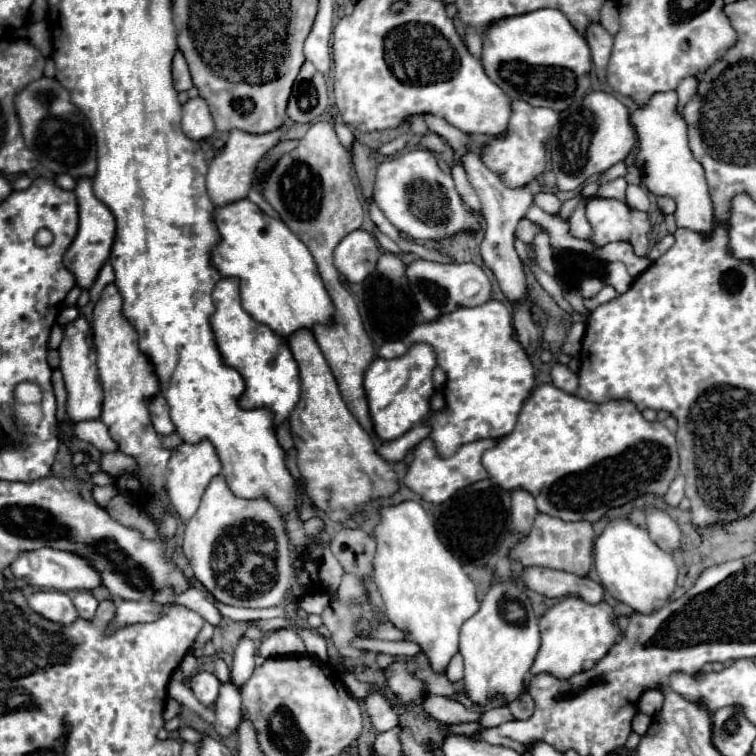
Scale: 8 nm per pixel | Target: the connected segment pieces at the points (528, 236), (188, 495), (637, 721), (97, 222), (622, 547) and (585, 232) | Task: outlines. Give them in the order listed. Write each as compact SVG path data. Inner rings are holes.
M522 218L522 220L518 222L518 226L516 226L516 236L518 236L522 242L526 242L528 246L534 248L534 236L538 234L538 230L540 230L540 226L538 226L536 222L532 222L532 220L528 220L528 218Z
M202 440L198 444L186 444L182 442L172 450L170 462L168 462L168 498L174 508L174 512L180 516L182 522L190 520L200 504L200 496L204 494L208 482L212 476L218 476L222 470L218 454L210 440Z
M638 712L636 716L634 716L634 720L632 720L632 728L642 736L646 730L648 730L648 726L650 726L650 722L652 722L652 718L650 716L646 716L646 714L642 714L642 712Z
M78 178L76 180L76 188L74 188L74 194L78 198L80 226L78 226L76 238L72 240L70 248L64 254L64 264L66 264L66 268L72 268L72 274L76 276L76 284L80 288L90 288L92 282L98 276L98 270L102 268L102 264L110 256L110 248L112 248L116 224L114 224L114 216L108 210L108 206L102 204L100 200L96 200L96 196L92 192L92 178Z
M628 518L610 520L594 542L594 566L606 592L632 606L640 614L656 610L656 600L668 600L676 588L678 566L670 552L662 550L646 532Z
M584 202L578 204L578 208L570 216L570 230L576 238L586 240L592 234L592 228L588 228L588 222L584 220Z

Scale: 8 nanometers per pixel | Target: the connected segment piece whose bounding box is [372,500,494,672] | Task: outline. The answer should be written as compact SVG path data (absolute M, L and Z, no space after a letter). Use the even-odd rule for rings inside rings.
M414 500L396 506L382 506L380 522L374 528L376 556L372 578L382 594L388 620L418 642L428 656L434 672L444 672L450 658L458 652L460 624L480 608L476 593L488 592L493 569L487 566L464 566L452 560L450 550L435 528L435 520Z

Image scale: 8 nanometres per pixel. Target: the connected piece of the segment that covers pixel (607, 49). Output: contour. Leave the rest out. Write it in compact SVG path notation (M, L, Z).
M590 24L586 30L586 40L588 40L590 52L592 52L596 76L598 76L598 80L604 80L606 64L610 60L610 52L612 52L612 44L614 44L614 36L608 34L600 24Z

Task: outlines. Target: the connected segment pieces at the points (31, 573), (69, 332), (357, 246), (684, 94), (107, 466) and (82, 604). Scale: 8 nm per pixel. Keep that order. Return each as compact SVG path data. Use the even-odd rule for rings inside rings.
M40 548L32 552L22 552L14 564L10 564L10 570L16 578L26 580L28 584L34 584L38 588L54 588L60 592L68 590L92 590L100 586L100 574L80 556L72 556L72 552L62 552L54 548Z
M80 314L74 322L64 326L64 340L58 348L60 352L60 370L64 374L64 384L68 392L68 418L72 422L80 420L96 420L100 418L100 404L102 404L102 388L100 388L100 378L98 378L98 368L96 368L96 348L92 344L92 334L90 326L84 314Z
M358 228L346 234L336 246L334 266L348 282L362 282L376 270L380 254L382 252L376 244L376 238L370 232Z
M686 78L686 80L682 80L682 84L680 84L680 88L678 88L678 92L680 92L680 106L686 104L686 102L690 100L690 94L696 92L694 86L696 86L696 80L694 80L694 78Z
M102 452L100 454L100 470L108 476L116 478L120 474L136 474L136 462L132 456L126 456L122 452Z
M78 592L74 596L74 606L76 606L80 618L92 618L98 608L98 600L90 592Z

